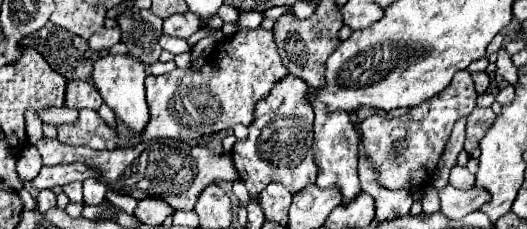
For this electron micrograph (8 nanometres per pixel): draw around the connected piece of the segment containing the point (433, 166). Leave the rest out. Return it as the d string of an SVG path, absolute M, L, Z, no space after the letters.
M460 70L456 72L452 84L448 88L444 88L444 92L440 92L438 96L432 96L428 100L424 100L424 104L410 108L406 116L400 118L386 118L386 116L370 116L360 124L360 134L362 134L362 142L364 142L364 152L368 156L368 160L374 164L376 168L376 182L388 190L408 190L414 192L418 188L418 184L414 182L416 176L434 176L438 172L438 162L440 156L446 148L446 142L450 140L450 132L454 128L454 122L458 118L468 116L474 108L476 108L476 90L474 90L474 82L470 78L468 70Z

